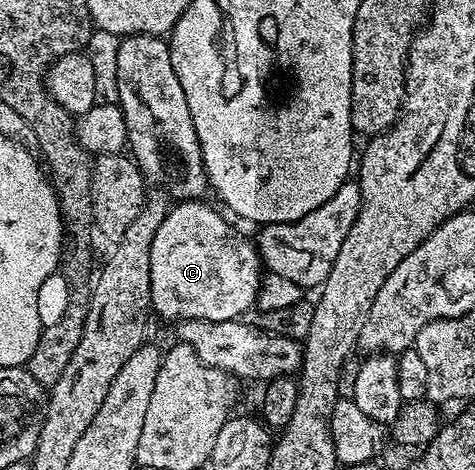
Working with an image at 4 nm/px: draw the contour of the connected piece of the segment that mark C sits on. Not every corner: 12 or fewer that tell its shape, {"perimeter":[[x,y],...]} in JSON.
{"perimeter":[[176,203],[149,250],[170,322],[239,320],[265,275],[218,207]]}

